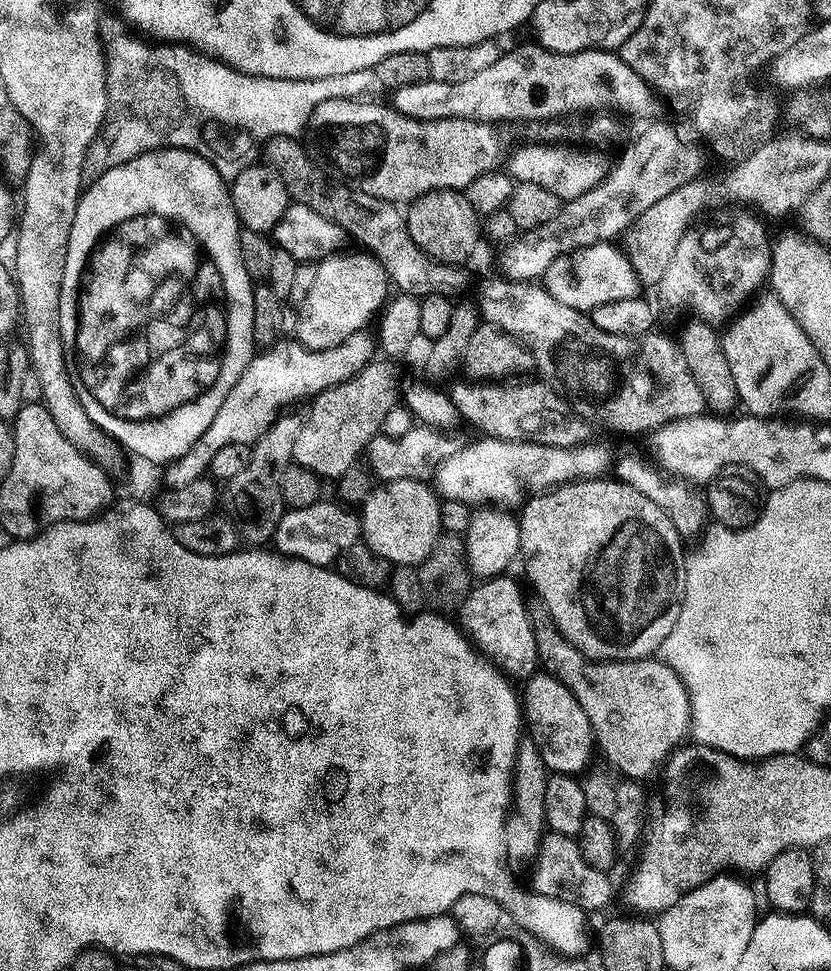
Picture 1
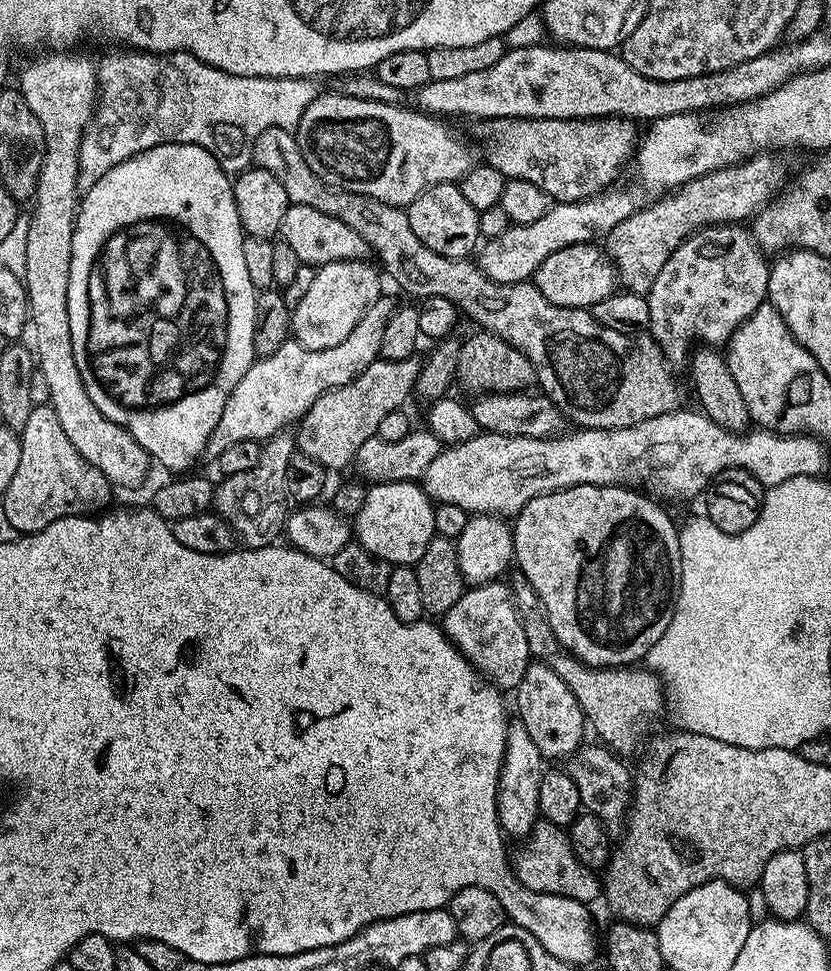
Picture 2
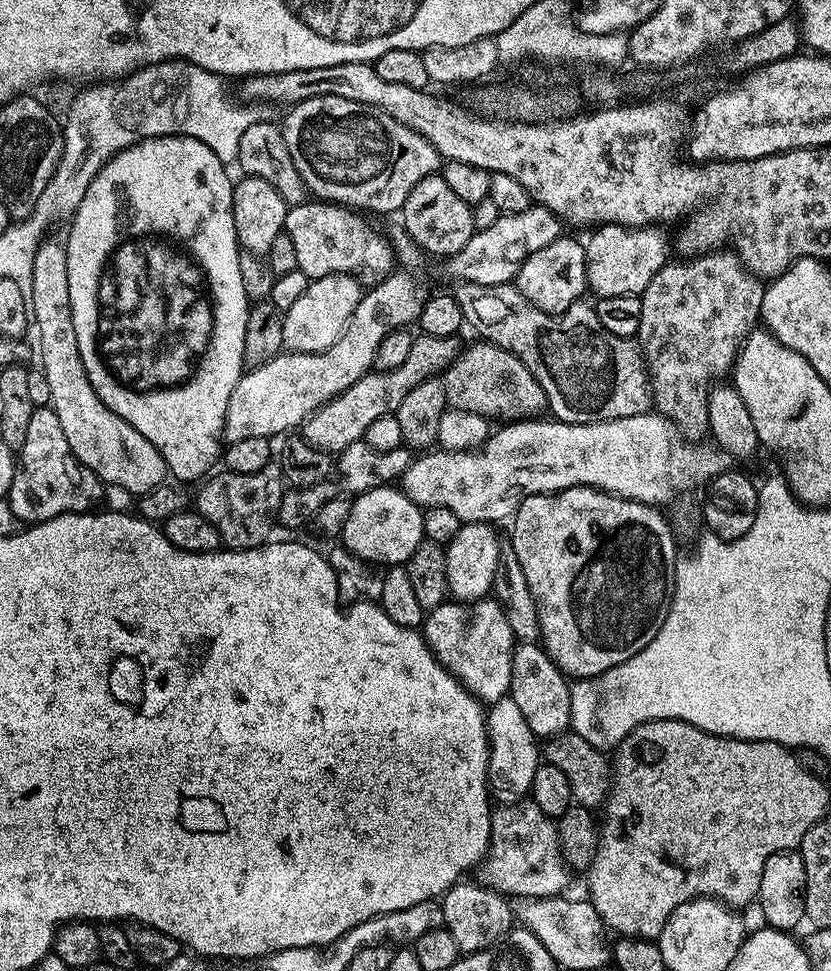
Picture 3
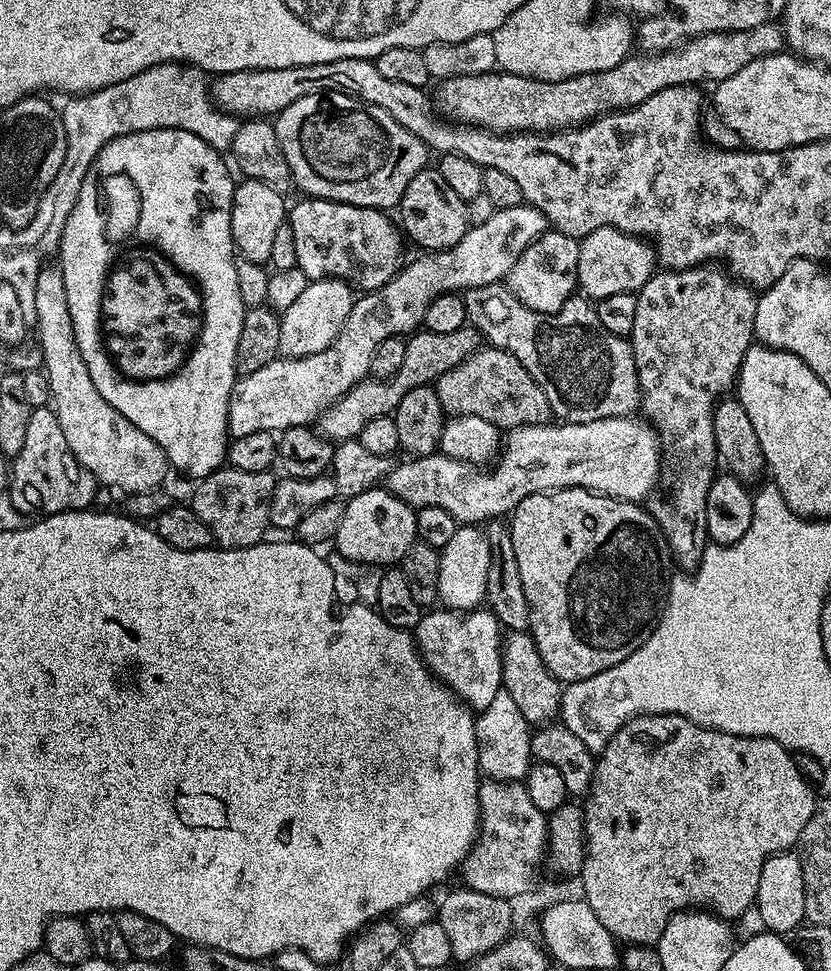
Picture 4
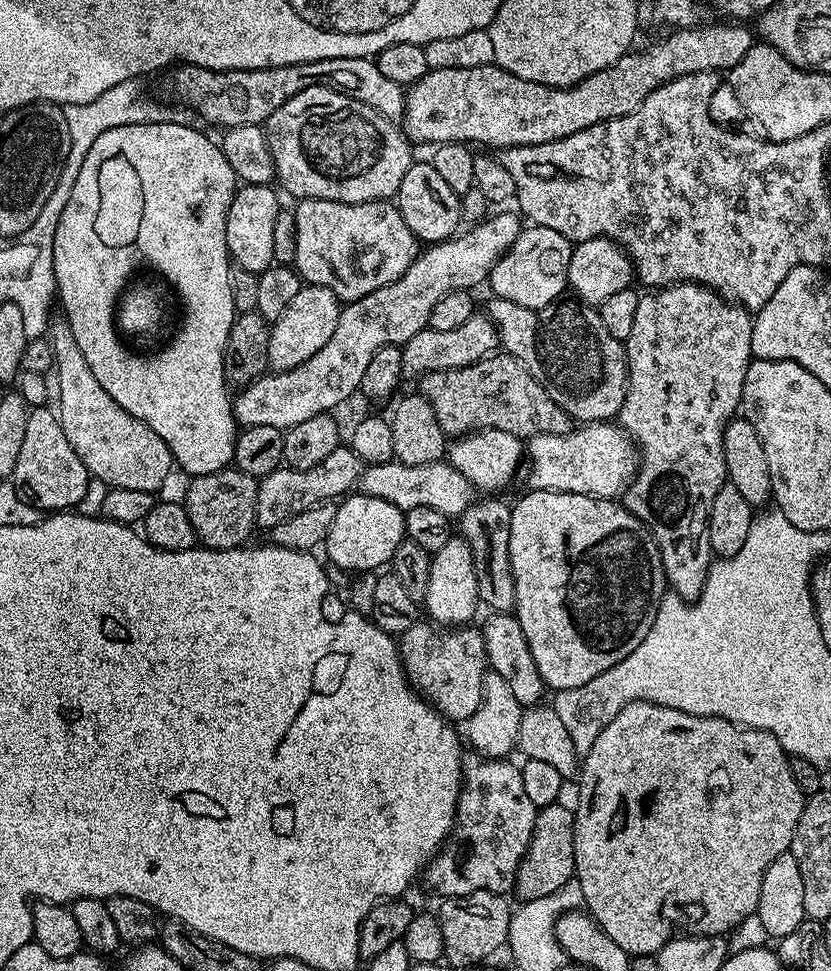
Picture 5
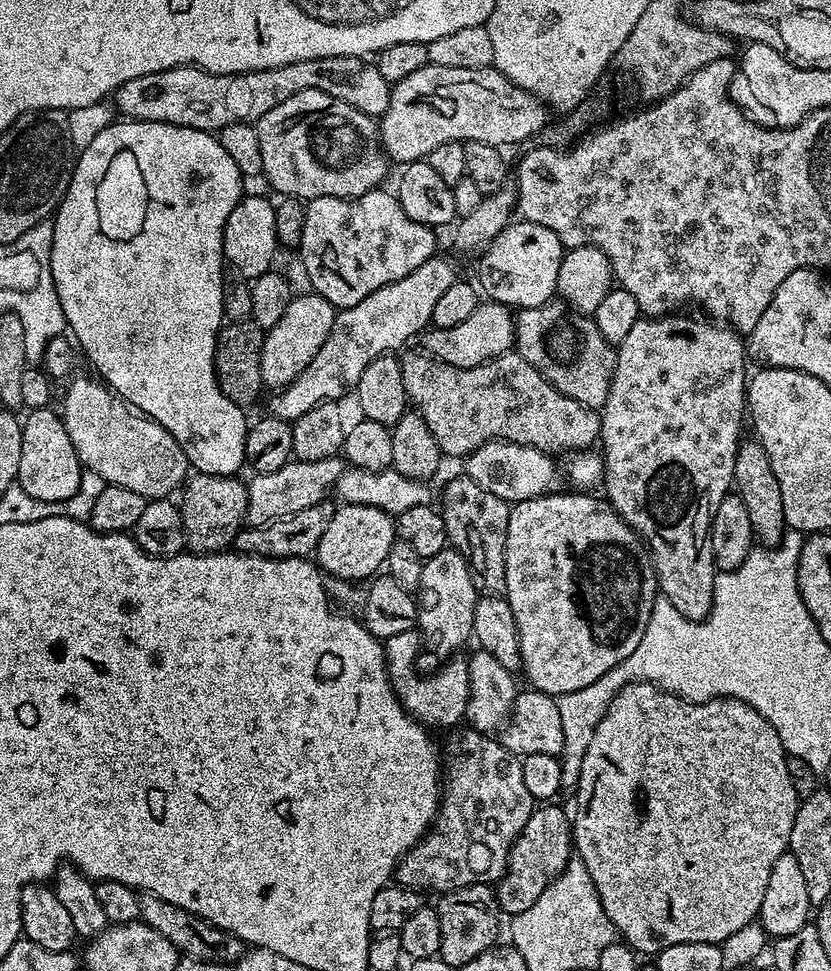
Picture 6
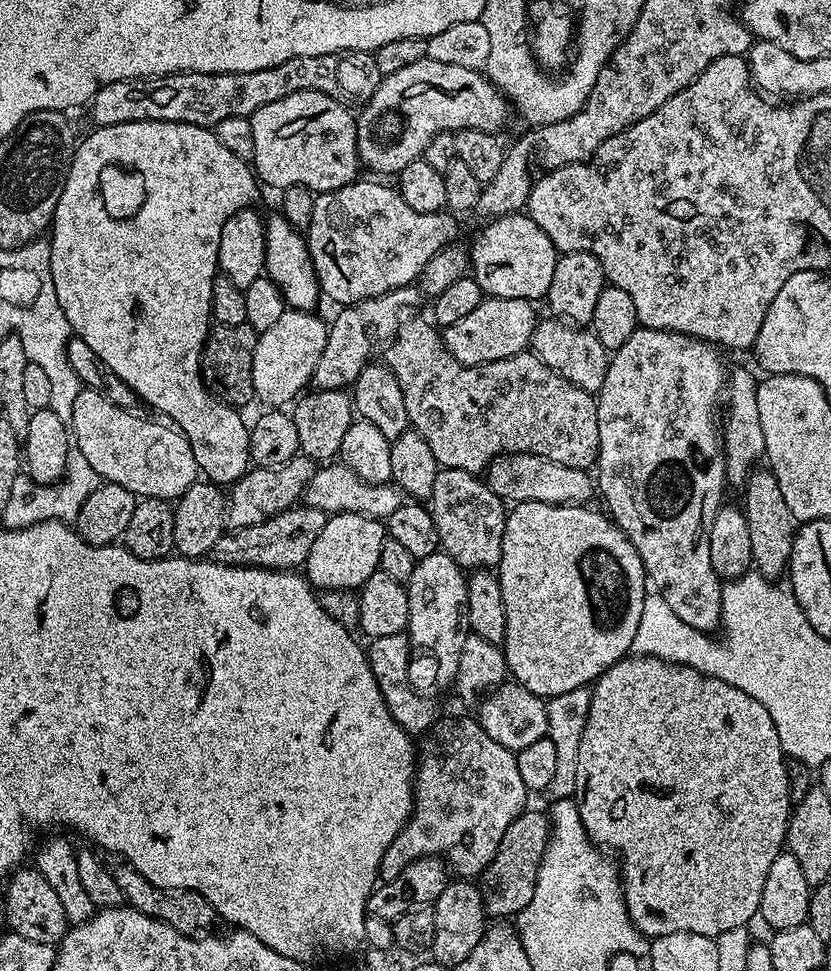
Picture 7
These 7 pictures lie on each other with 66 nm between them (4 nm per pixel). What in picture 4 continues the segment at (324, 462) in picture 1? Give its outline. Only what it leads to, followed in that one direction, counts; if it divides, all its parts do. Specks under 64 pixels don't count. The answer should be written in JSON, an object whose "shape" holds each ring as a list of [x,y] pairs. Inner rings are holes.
{"shape":[[[465,326],[452,331],[451,334],[434,334],[427,330],[417,330],[407,337],[407,342],[406,358],[402,362],[402,366],[398,366],[398,370],[393,376],[361,380],[341,400],[333,402],[319,416],[318,431],[320,435],[331,442],[357,439],[362,426],[366,426],[366,422],[370,422],[370,418],[393,415],[398,402],[402,402],[402,398],[406,394],[410,394],[410,390],[414,390],[418,386],[435,385],[438,377],[446,374],[446,370],[454,370],[454,366],[464,363],[468,359],[468,355],[481,347],[482,337],[475,328]]]}

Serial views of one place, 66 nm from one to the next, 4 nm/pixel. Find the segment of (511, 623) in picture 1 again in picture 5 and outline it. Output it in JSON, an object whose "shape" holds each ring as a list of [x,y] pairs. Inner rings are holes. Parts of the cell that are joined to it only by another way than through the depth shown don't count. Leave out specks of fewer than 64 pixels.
{"shape":[[[421,618],[398,636],[400,661],[404,663],[409,684],[449,722],[467,722],[484,701],[482,686],[484,673],[489,671],[488,659],[480,628],[472,627],[445,630]]]}

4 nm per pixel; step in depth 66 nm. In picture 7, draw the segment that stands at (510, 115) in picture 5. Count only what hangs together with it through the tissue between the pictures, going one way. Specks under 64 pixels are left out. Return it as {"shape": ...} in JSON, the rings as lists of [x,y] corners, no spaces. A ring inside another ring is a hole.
{"shape":[[[427,58],[383,77],[365,104],[368,105],[356,116],[356,155],[359,163],[363,167],[365,164],[372,174],[400,173],[403,168],[410,166],[410,162],[423,157],[428,143],[440,132],[455,134],[462,128],[477,128],[483,132],[499,133],[508,116],[504,96],[488,81],[483,71],[466,66],[449,66],[446,62],[434,62]]]}

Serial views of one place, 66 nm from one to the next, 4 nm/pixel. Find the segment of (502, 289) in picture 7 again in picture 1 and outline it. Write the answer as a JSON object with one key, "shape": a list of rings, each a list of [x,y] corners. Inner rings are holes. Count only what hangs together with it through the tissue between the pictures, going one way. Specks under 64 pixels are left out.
{"shape":[[[612,242],[591,244],[573,252],[562,254],[550,262],[542,277],[542,287],[562,306],[591,314],[605,302],[622,302],[622,298],[639,297],[642,291],[640,275],[628,261],[627,251],[616,249]]]}

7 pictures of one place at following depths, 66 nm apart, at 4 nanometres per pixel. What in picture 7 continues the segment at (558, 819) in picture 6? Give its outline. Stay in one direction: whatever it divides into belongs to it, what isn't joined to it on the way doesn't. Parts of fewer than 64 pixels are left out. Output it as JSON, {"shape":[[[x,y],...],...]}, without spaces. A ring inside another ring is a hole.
{"shape":[[[526,810],[510,822],[506,834],[502,834],[502,842],[486,870],[478,877],[478,887],[484,896],[487,915],[492,918],[512,918],[526,906],[530,906],[530,898],[534,898],[534,886],[538,882],[538,870],[548,845],[550,820],[540,812]]]}

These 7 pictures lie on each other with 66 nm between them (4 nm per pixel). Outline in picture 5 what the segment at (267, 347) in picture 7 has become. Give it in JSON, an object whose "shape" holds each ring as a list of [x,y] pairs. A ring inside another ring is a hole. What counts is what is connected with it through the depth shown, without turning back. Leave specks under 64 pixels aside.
{"shape":[[[304,284],[297,296],[286,306],[282,318],[278,318],[270,328],[270,346],[268,347],[268,366],[272,372],[289,372],[306,358],[314,358],[326,342],[334,334],[334,326],[338,326],[338,318],[342,304],[334,293],[317,284]]]}

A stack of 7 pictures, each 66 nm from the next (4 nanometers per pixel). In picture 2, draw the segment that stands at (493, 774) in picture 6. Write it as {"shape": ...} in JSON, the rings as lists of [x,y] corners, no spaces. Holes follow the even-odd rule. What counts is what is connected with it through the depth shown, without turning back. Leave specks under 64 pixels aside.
{"shape":[[[541,818],[521,844],[524,845],[521,846],[520,853],[514,856],[514,871],[522,886],[531,892],[555,892],[585,906],[591,905],[591,900],[601,899],[601,877],[593,869],[585,868],[584,863],[576,857],[569,833],[565,829]]]}

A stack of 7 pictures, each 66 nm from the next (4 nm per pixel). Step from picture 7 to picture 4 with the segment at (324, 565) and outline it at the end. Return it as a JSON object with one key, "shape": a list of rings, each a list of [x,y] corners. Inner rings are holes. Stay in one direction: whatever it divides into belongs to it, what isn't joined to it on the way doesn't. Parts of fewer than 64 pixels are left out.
{"shape":[[[377,486],[351,497],[344,504],[344,517],[342,522],[338,522],[334,547],[339,555],[350,558],[354,562],[373,566],[392,566],[404,557],[406,550],[410,550],[410,546],[417,543],[417,540],[416,509],[402,502],[393,492],[388,491],[387,487]]]}

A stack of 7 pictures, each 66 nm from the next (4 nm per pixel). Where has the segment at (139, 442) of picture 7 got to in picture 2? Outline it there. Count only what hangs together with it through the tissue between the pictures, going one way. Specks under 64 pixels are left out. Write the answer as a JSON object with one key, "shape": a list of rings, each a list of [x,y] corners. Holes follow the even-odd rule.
{"shape":[[[52,52],[49,56],[40,56],[32,60],[20,72],[20,88],[18,96],[28,107],[30,114],[38,118],[44,131],[44,161],[38,174],[34,203],[31,205],[32,216],[27,217],[28,233],[26,234],[26,262],[22,279],[28,295],[28,315],[30,317],[30,332],[36,335],[34,360],[42,378],[46,378],[48,387],[48,403],[52,405],[54,414],[58,414],[58,422],[66,433],[66,438],[102,474],[108,483],[120,488],[136,488],[148,476],[150,457],[148,451],[138,442],[134,442],[131,431],[127,427],[119,428],[115,419],[109,418],[101,409],[96,409],[94,401],[88,397],[84,389],[84,380],[80,377],[80,368],[76,365],[76,352],[73,340],[70,338],[70,318],[66,310],[66,290],[70,274],[70,258],[72,257],[72,231],[76,225],[78,211],[78,193],[76,179],[78,178],[78,150],[84,137],[84,130],[92,122],[92,114],[98,103],[97,65],[92,64],[84,56],[76,52]]]}

